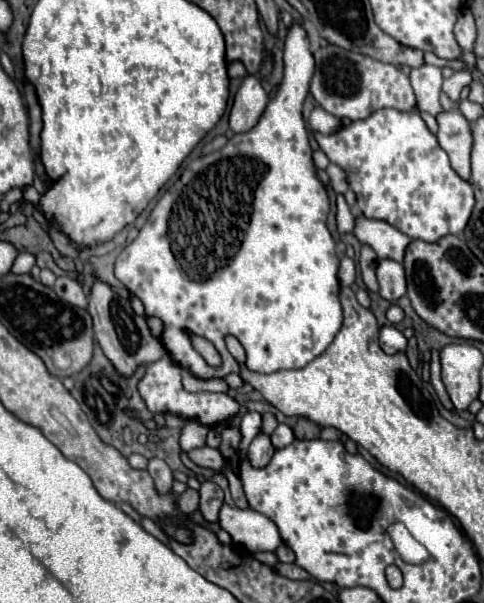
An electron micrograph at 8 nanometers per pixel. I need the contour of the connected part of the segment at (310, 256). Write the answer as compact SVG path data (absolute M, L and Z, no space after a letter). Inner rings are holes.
M293 26L287 34L287 40L285 40L285 76L283 76L283 82L281 82L275 98L269 100L257 126L251 128L249 132L241 132L241 134L235 134L233 138L229 138L225 148L221 148L213 154L207 154L207 156L199 156L193 162L189 162L189 166L183 170L181 178L159 198L159 202L151 210L145 226L139 230L139 236L129 246L123 248L123 252L119 254L119 258L115 262L117 280L121 280L137 298L141 298L141 302L145 306L145 316L155 316L163 322L163 332L161 332L159 340L163 342L163 346L169 352L169 356L173 358L173 362L187 368L195 378L201 378L201 380L225 378L231 372L239 372L239 364L233 360L233 356L229 354L229 350L225 346L227 336L235 336L243 344L243 348L247 352L247 368L249 370L259 372L259 374L271 374L277 370L305 368L311 360L315 360L317 356L321 356L329 348L329 344L333 342L333 338L341 330L343 312L341 312L341 304L339 304L339 278L337 278L339 258L335 254L335 242L331 238L331 232L325 226L331 204L329 204L329 196L327 196L325 186L317 178L317 170L313 164L313 150L309 146L309 134L307 134L307 128L303 126L303 116L301 116L301 108L303 108L303 100L309 92L311 76L313 76L313 56L309 52L307 34L301 26ZM187 332L207 338L219 350L219 354L223 358L221 368L209 368L205 364L201 354L191 346L191 338Z

